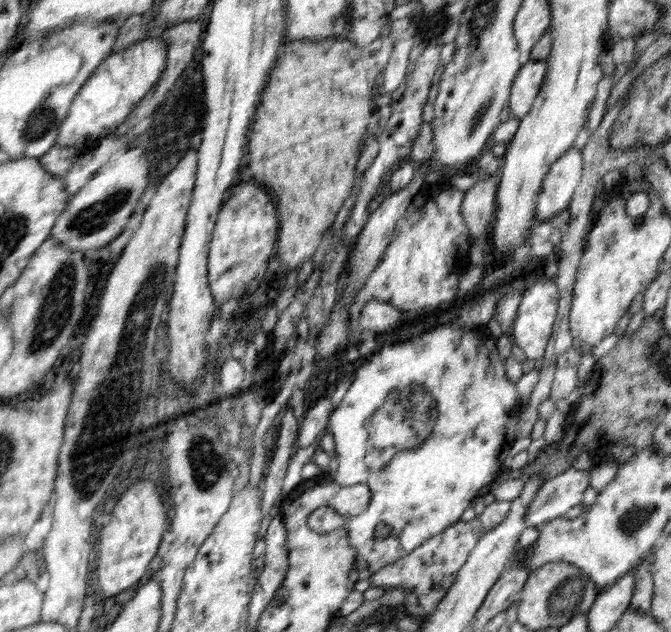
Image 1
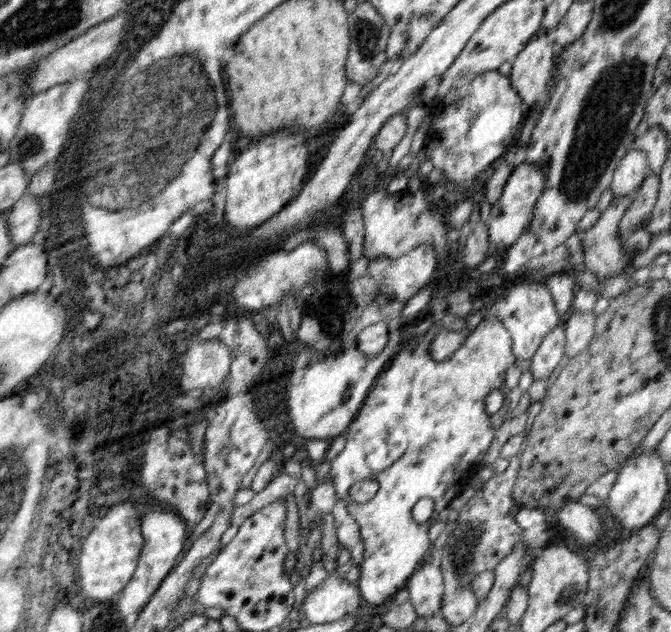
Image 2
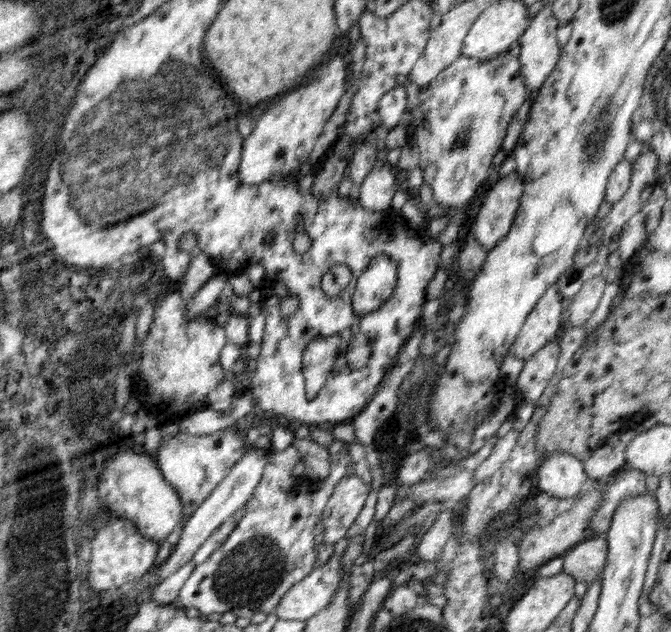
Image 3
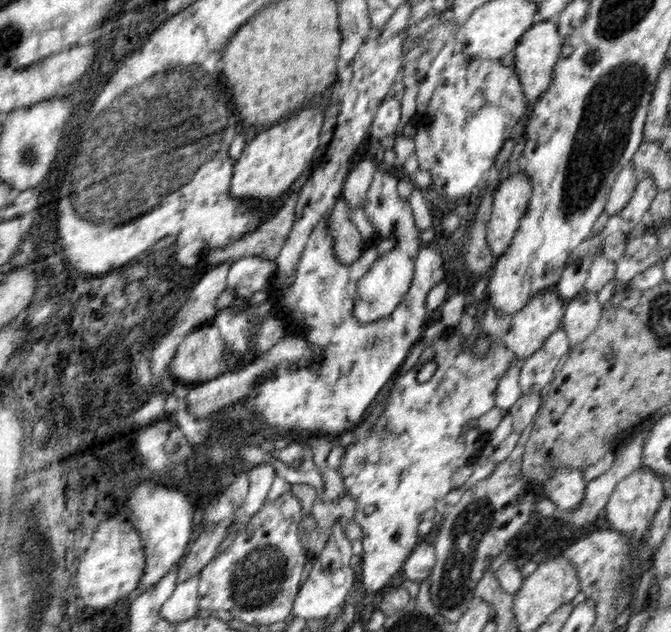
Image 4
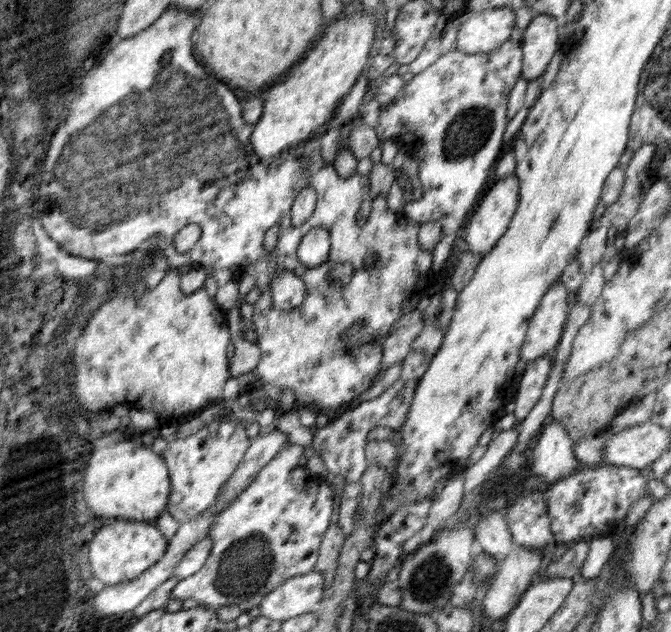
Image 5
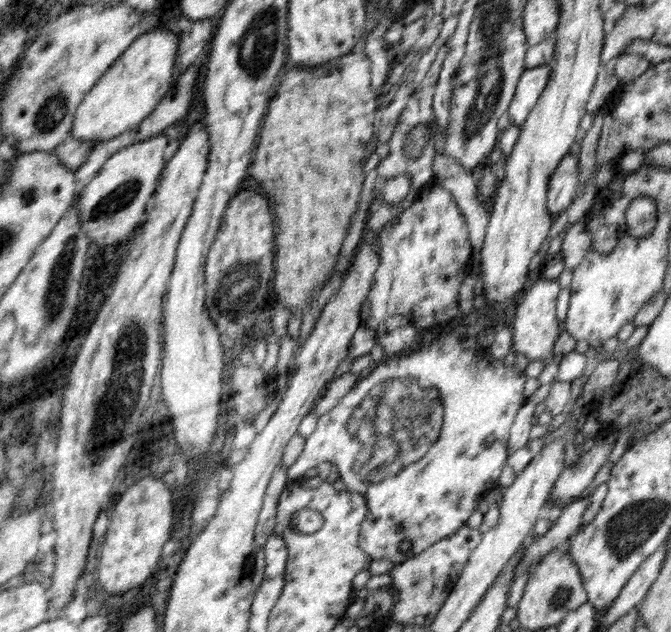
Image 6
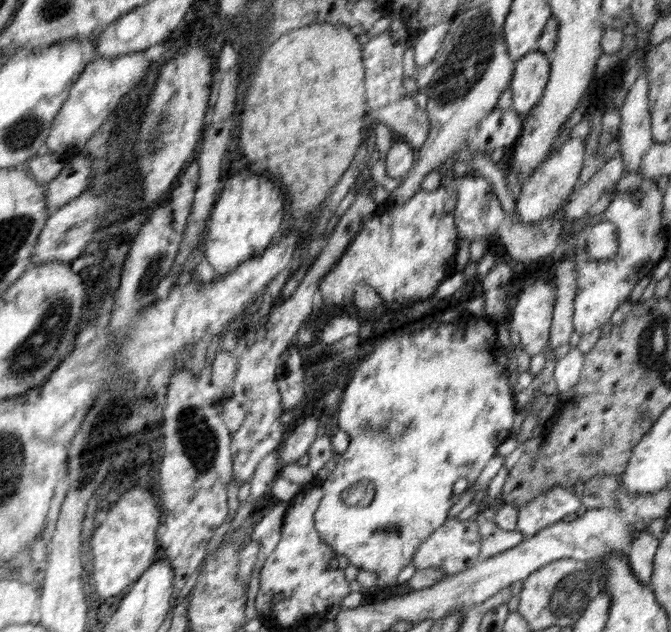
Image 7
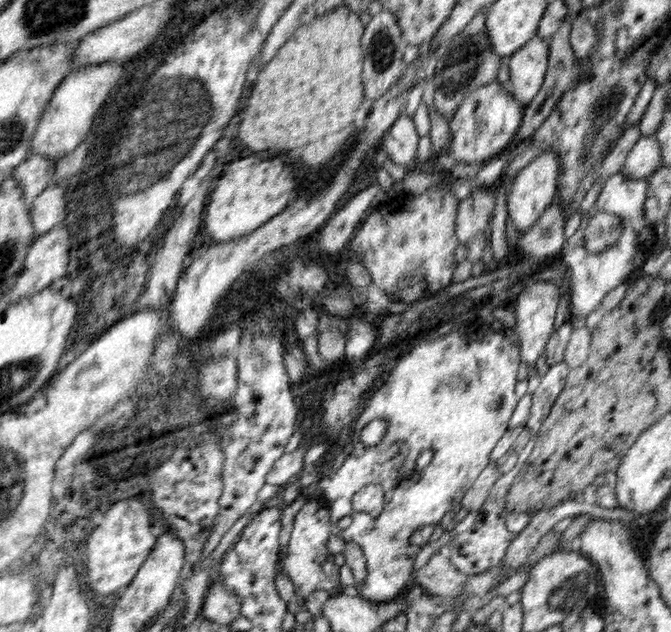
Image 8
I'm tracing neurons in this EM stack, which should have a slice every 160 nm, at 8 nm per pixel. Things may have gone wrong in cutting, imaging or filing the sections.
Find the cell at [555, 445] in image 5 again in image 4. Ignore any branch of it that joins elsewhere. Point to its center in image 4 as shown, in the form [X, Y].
[566, 488]

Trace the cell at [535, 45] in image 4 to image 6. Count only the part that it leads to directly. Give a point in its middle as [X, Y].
[530, 87]

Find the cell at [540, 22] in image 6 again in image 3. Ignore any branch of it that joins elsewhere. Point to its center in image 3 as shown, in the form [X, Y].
[502, 24]

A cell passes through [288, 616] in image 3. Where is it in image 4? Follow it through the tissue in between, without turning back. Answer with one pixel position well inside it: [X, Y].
[329, 582]

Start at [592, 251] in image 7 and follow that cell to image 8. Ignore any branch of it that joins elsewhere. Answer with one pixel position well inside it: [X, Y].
[603, 230]

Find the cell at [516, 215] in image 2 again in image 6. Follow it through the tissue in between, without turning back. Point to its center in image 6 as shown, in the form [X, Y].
[564, 184]

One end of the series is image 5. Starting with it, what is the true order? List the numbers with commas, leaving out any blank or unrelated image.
5, 3, 4, 2, 8, 7, 1, 6

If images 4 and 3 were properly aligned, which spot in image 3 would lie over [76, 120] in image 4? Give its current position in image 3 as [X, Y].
[72, 112]

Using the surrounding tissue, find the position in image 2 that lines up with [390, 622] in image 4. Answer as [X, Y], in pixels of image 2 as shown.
[398, 627]

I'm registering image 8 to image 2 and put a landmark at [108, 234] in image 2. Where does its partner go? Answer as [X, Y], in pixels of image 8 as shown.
[110, 238]

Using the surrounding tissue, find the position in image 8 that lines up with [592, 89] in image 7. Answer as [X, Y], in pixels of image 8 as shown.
[590, 86]

